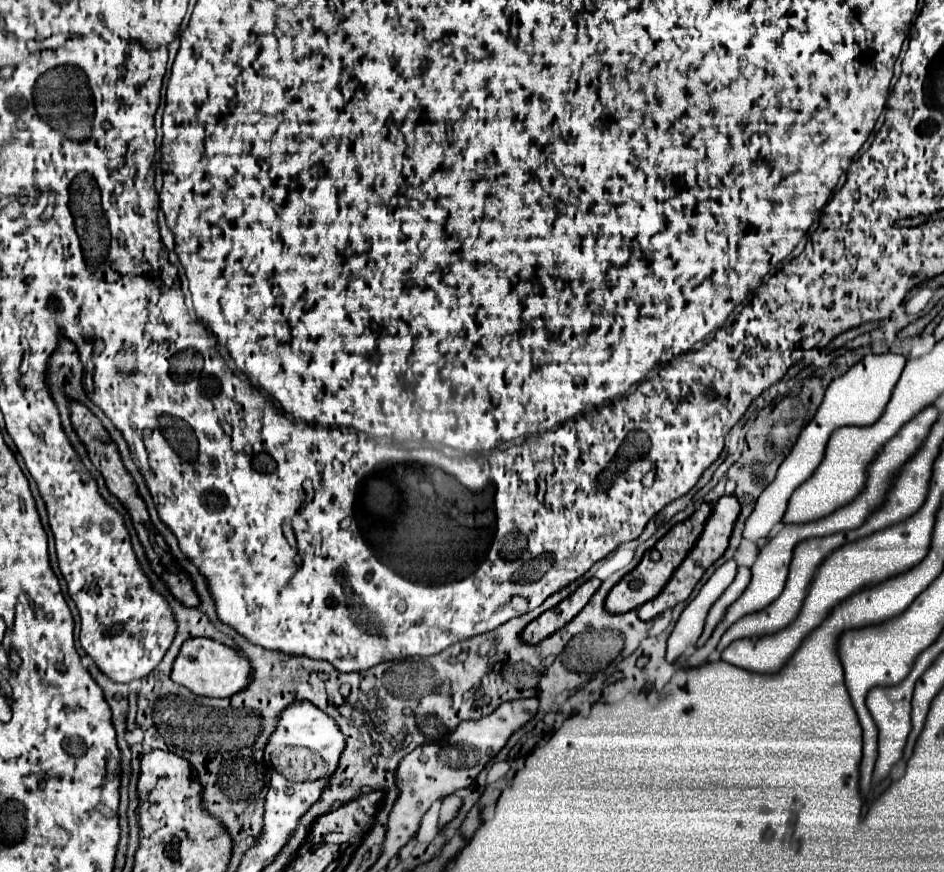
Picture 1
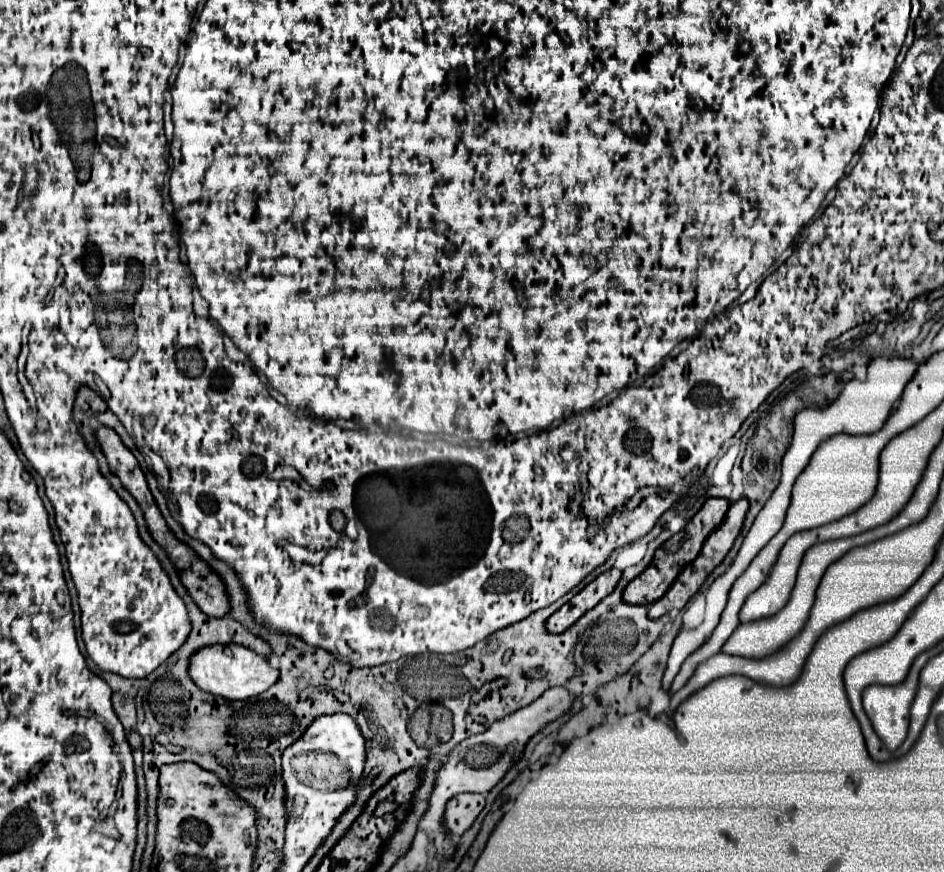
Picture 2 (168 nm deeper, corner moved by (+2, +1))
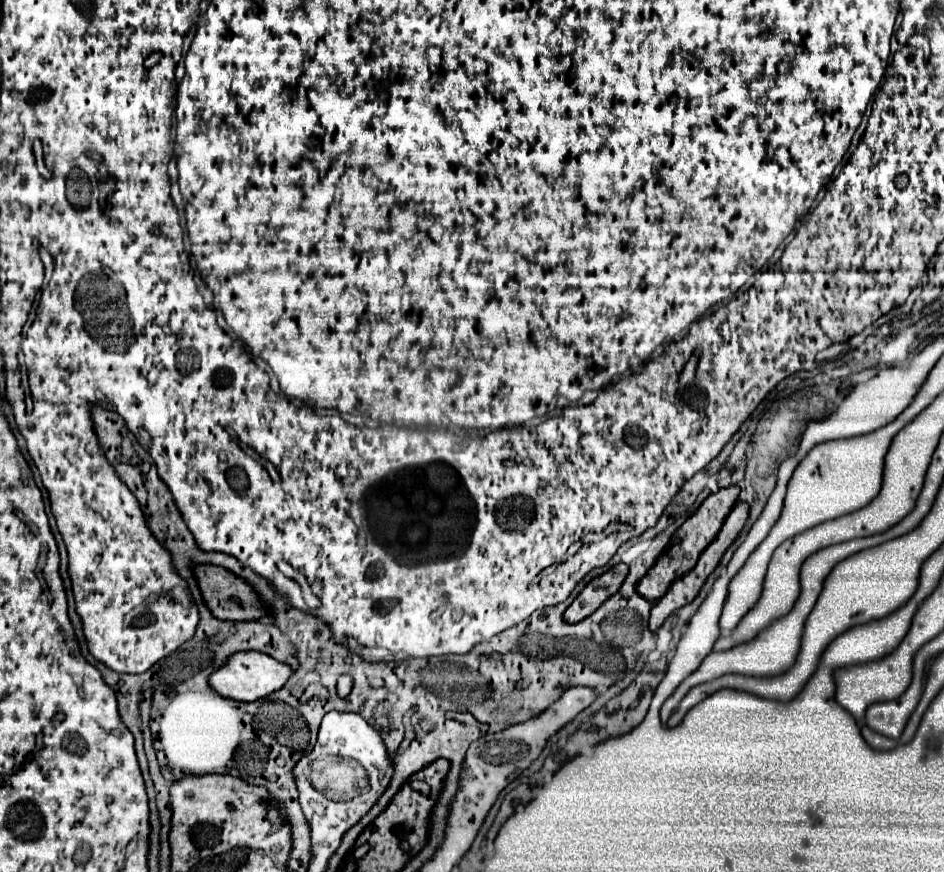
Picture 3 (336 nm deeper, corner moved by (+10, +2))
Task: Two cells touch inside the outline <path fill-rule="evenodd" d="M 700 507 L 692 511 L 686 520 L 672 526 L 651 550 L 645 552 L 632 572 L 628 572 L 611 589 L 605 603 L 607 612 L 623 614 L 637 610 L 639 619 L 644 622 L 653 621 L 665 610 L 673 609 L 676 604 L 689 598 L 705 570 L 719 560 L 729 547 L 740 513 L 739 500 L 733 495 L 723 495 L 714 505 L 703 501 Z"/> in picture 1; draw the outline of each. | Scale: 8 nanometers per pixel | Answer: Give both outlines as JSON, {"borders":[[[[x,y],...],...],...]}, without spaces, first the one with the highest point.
{"borders":[[[[723,495],[718,499],[718,502],[712,505],[712,514],[710,514],[701,536],[699,536],[695,546],[691,549],[685,560],[681,562],[672,578],[669,579],[666,586],[659,593],[659,596],[653,598],[643,606],[637,609],[638,617],[644,622],[653,621],[655,617],[668,609],[673,609],[676,604],[686,601],[691,592],[701,580],[705,570],[709,568],[716,560],[719,560],[727,547],[729,547],[729,540],[732,536],[735,522],[738,520],[740,513],[740,503],[735,496]]],[[[703,501],[696,511],[692,511],[691,515],[683,522],[672,526],[671,530],[662,536],[663,538],[657,541],[657,544],[648,552],[645,552],[641,562],[632,570],[628,572],[618,584],[609,592],[606,598],[606,610],[611,614],[623,614],[624,612],[636,611],[640,606],[646,604],[653,598],[659,596],[663,587],[666,586],[669,579],[672,578],[673,573],[680,566],[681,562],[685,560],[687,554],[691,551],[699,536],[701,536],[705,524],[712,514],[712,505],[706,504]]]]}

